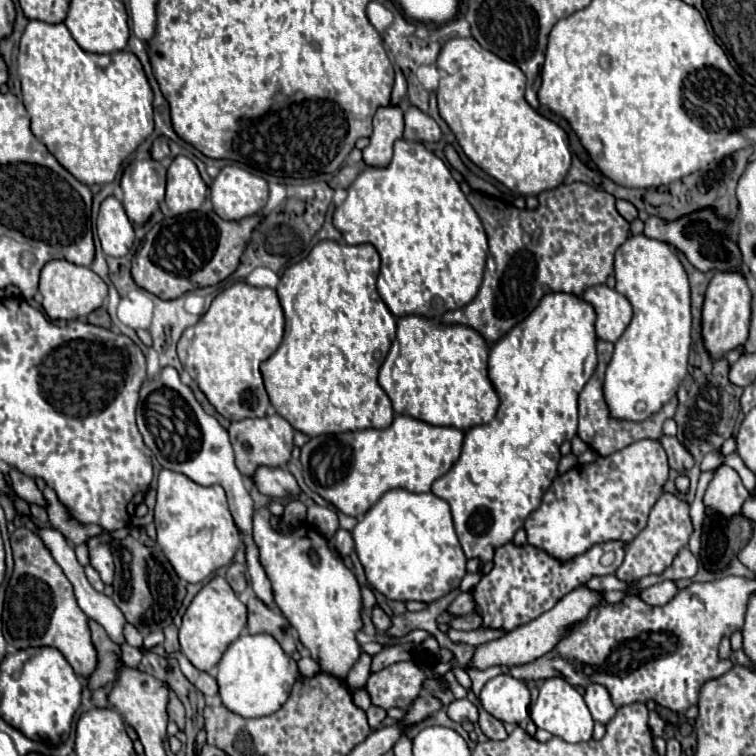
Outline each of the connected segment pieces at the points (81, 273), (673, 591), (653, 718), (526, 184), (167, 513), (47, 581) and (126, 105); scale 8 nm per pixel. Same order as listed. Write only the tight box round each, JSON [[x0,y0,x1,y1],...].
[[39,261,107,319],[639,581,677,605],[649,711,666,737],[435,37,571,195],[155,469,241,583],[3,525,97,677],[17,21,153,183]]

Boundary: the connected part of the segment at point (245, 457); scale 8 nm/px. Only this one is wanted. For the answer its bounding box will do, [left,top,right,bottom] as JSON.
[229,413,293,477]

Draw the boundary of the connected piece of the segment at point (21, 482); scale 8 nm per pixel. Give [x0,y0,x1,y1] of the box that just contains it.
[9,469,47,507]

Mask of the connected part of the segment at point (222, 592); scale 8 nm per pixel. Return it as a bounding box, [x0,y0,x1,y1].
[179,577,247,671]

